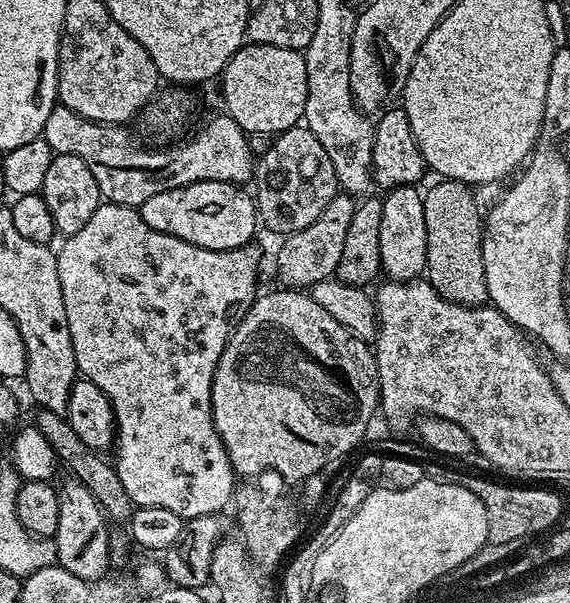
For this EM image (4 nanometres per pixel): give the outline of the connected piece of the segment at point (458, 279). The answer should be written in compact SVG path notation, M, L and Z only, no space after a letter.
M442 178L424 191L425 231L428 239L425 278L446 300L478 308L488 303L485 266L483 265L483 225L481 208L475 205L470 187Z

